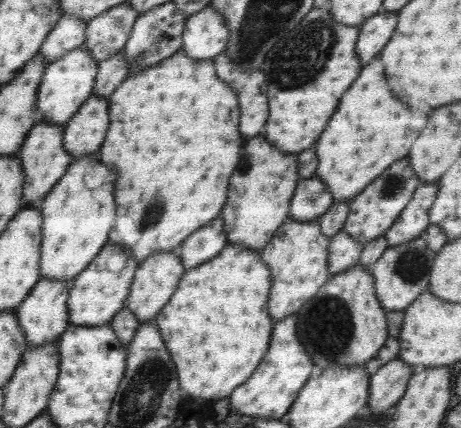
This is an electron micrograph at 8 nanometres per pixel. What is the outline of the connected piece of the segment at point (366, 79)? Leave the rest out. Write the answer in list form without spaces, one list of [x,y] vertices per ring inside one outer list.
[[[379,60],[363,66],[359,78],[343,94],[337,112],[317,140],[317,176],[331,192],[334,202],[350,202],[389,168],[409,154],[409,146],[427,124],[427,112],[409,110],[385,84]]]

